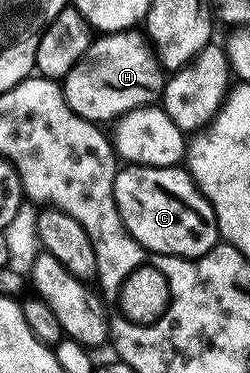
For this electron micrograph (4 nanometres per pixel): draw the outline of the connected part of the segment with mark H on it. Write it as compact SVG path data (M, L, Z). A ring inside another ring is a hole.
M133 28L101 33L80 62L62 79L62 85L64 99L73 112L91 122L105 124L128 110L159 103L165 81L166 71L151 41Z

